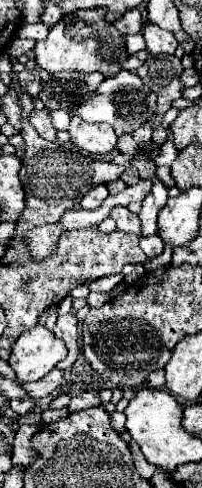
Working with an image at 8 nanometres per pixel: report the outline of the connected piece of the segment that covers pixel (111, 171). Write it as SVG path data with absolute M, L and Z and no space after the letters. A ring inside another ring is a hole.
M18 95L20 105L22 105L22 137L26 141L26 151L22 157L22 171L20 171L20 181L24 185L26 193L48 193L50 203L78 203L84 193L88 191L90 185L100 185L108 183L110 179L120 179L122 173L126 171L124 165L116 165L114 161L102 161L102 159L90 159L80 155L78 151L70 151L60 147L58 143L44 141L36 129L28 123L28 115L34 109L32 99L28 95ZM54 187L64 187L60 193L54 197Z

